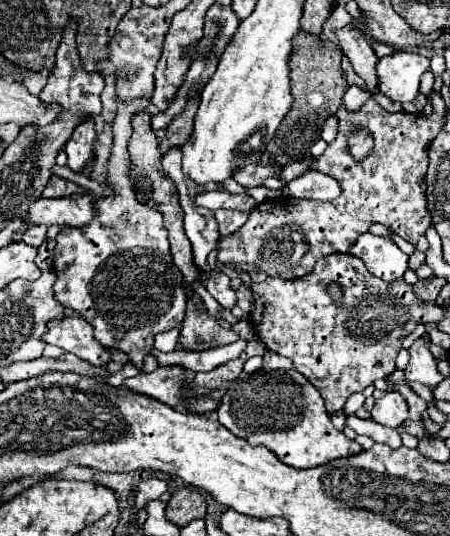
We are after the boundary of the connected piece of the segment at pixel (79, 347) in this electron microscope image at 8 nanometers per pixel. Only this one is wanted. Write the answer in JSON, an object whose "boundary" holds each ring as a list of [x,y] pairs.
{"boundary":[[[65,317],[59,321],[49,321],[43,341],[77,355],[93,367],[103,367],[111,359],[109,351],[101,347],[101,343],[97,343],[97,339],[93,337],[93,327],[83,317]]]}

